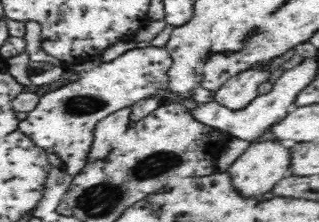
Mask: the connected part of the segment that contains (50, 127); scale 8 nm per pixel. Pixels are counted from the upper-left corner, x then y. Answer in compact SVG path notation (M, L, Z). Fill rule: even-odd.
M151 45L125 51L121 57L117 57L109 63L101 62L89 71L80 72L77 81L45 93L40 97L37 107L27 113L27 117L19 122L19 130L30 137L41 150L47 153L57 153L63 161L62 164L65 164L69 175L75 177L86 165L96 123L116 111L130 108L142 99L156 97L159 89L167 87L167 71L171 67L171 61L171 54L165 47Z

